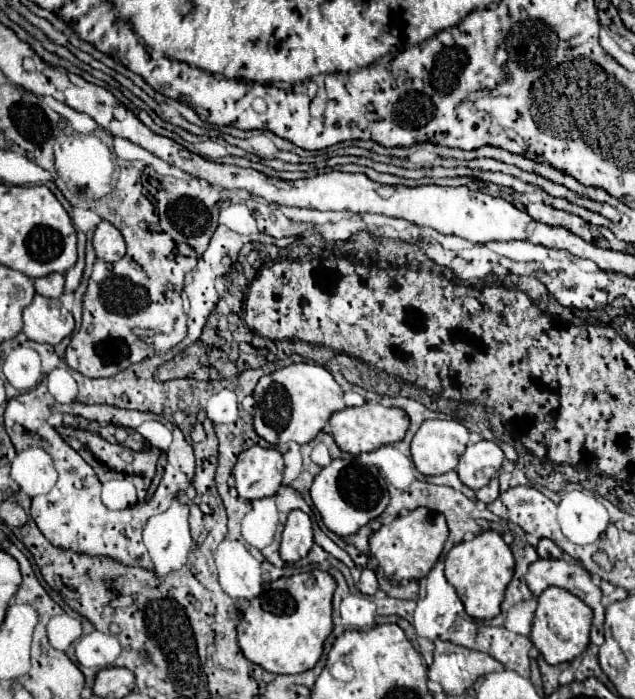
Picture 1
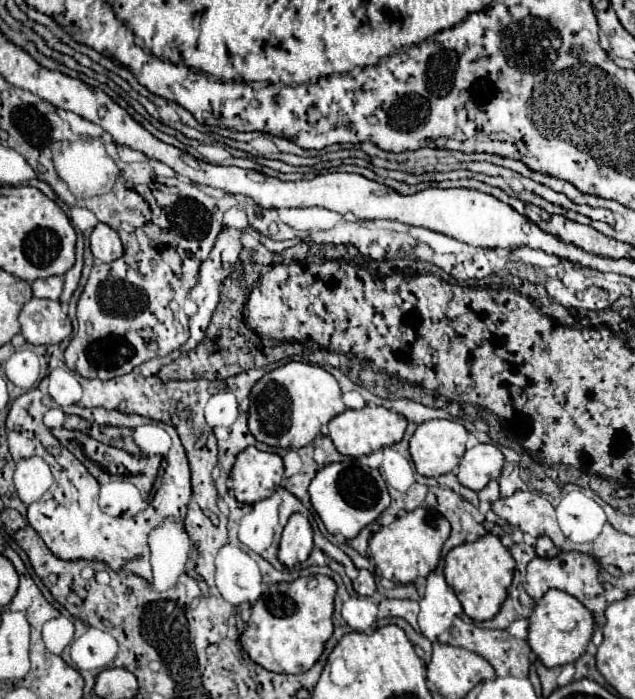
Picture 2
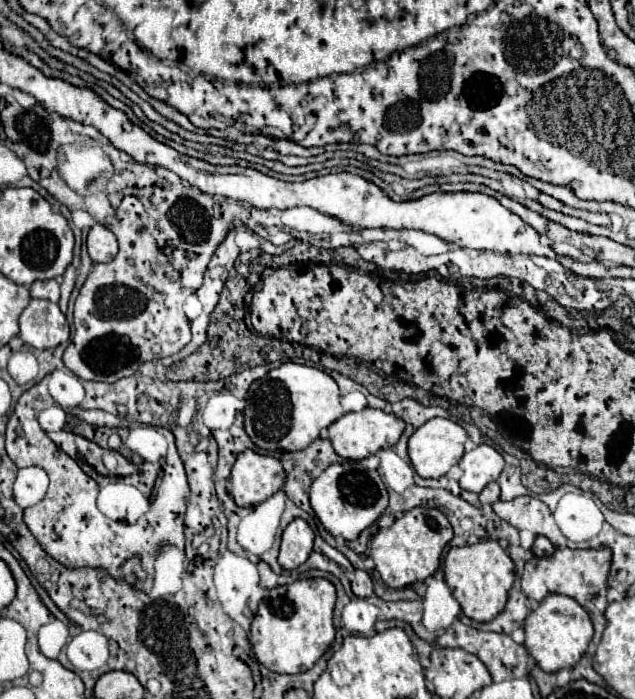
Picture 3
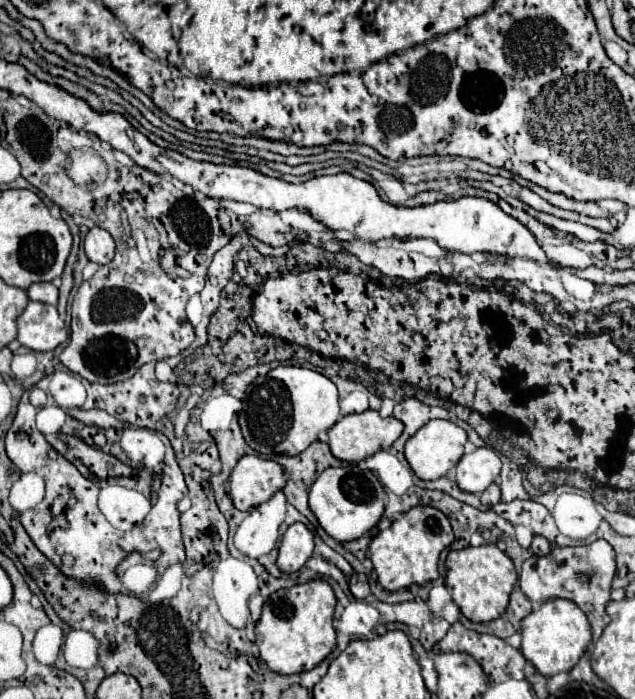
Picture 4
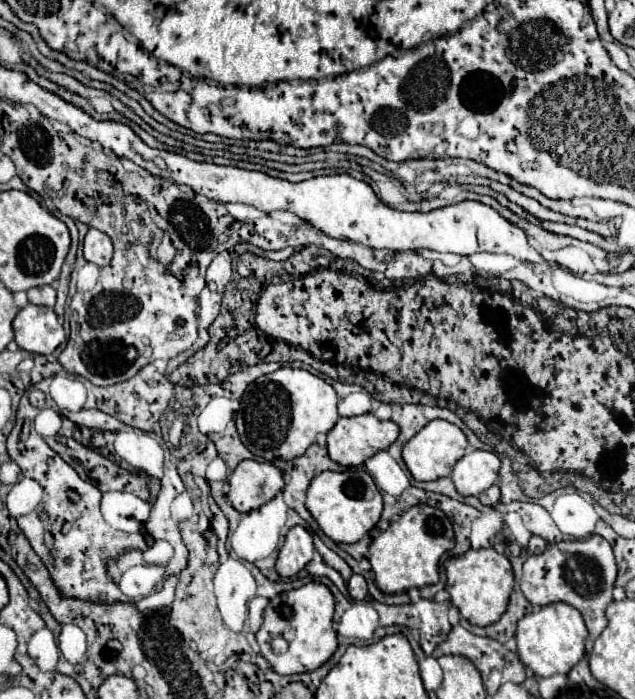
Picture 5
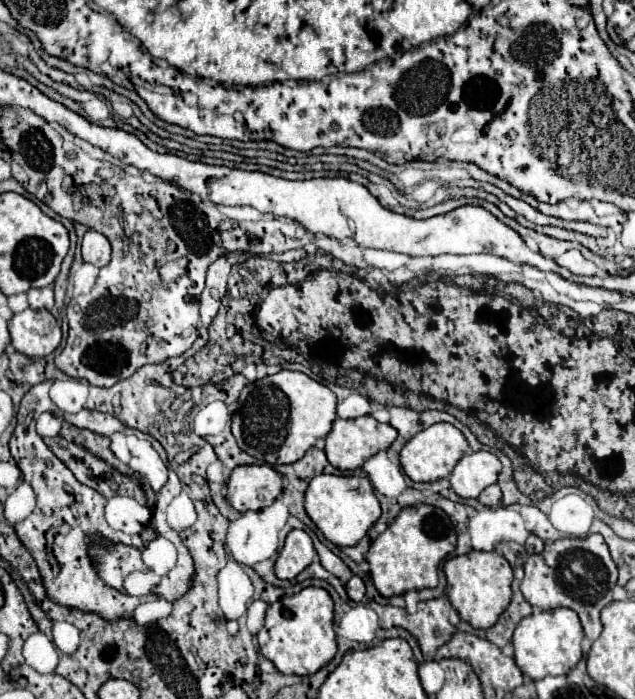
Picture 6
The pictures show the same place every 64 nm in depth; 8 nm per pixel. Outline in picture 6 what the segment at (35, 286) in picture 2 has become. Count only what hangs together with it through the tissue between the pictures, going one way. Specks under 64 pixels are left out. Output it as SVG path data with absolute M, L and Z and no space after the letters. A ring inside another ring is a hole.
M46 286L46 288L30 288L28 290L28 304L34 310L40 310L40 308L52 310L52 306L54 306L54 292L52 292L52 288L50 286Z

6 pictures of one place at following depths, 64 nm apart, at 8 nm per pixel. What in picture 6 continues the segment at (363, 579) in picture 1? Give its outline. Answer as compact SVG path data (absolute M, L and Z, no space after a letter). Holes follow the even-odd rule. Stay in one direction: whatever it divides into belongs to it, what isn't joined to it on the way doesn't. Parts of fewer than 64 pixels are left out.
M352 576L352 578L348 580L348 584L346 584L346 592L348 592L350 600L360 602L360 600L364 598L364 594L366 594L366 586L364 586L362 578L360 578L360 576Z

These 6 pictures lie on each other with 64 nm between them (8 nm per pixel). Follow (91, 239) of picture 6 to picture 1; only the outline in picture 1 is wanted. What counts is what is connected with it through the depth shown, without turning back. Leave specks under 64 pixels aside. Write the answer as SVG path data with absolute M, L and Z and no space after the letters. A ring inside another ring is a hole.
M102 220L94 230L94 252L104 262L116 262L126 254L126 242L122 240L122 232L114 228L114 224Z

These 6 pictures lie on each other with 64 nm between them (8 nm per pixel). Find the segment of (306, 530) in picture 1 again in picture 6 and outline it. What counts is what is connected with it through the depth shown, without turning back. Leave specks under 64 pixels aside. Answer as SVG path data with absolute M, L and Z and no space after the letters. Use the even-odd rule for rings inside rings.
M292 530L276 560L276 576L282 580L296 578L314 558L312 538L304 530Z

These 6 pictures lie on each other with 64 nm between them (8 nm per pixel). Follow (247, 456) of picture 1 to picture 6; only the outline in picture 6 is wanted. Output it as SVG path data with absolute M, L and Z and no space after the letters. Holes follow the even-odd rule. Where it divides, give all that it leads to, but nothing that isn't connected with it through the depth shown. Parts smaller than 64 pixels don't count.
M270 464L236 466L228 478L228 500L234 510L262 510L282 492L282 476Z

